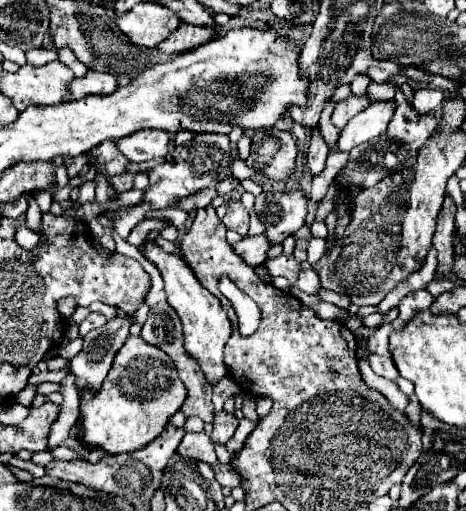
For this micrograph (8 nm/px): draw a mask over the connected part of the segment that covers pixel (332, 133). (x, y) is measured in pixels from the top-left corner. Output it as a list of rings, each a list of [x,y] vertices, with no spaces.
[[[331,98],[326,100],[326,106],[324,106],[319,120],[319,127],[321,129],[321,134],[328,145],[328,147],[332,147],[336,142],[340,135],[341,130],[336,128],[331,122],[331,114],[334,110],[333,102]]]

